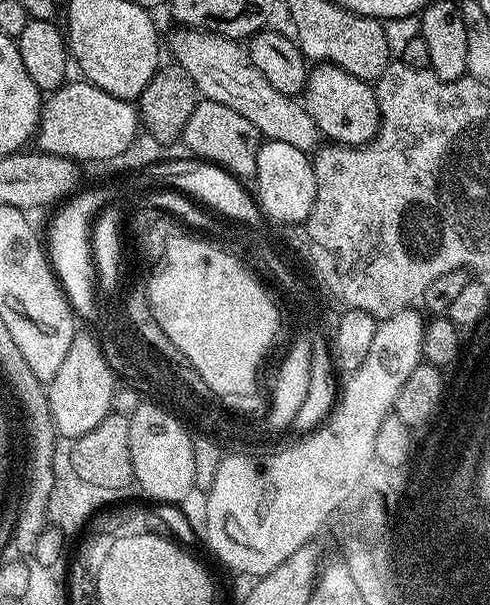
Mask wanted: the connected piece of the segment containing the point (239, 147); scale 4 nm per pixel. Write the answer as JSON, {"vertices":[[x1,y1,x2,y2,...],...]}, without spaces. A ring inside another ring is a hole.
{"vertices":[[201,98,196,104,194,113,190,113,190,121,186,121,182,144,189,156,203,160,216,167,221,167,241,181,248,181,255,176,258,169,258,149,262,136,242,113,234,113,230,105,218,105,218,101]]}

